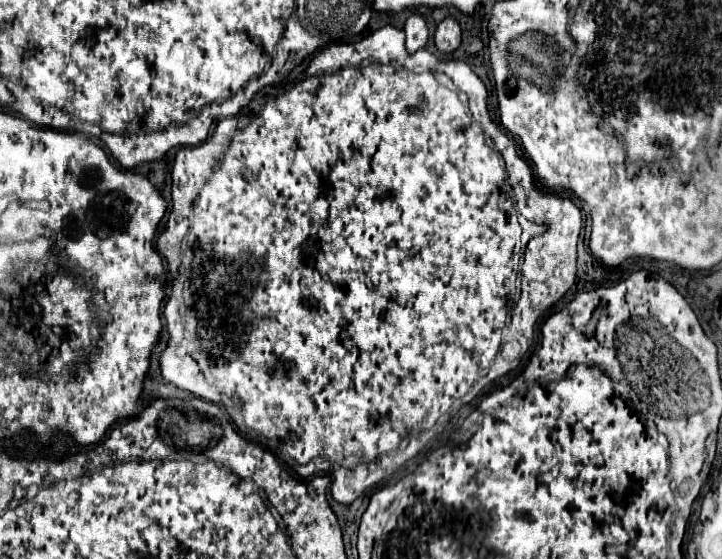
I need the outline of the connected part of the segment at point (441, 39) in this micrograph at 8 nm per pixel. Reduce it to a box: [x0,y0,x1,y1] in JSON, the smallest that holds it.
[435,17,461,53]

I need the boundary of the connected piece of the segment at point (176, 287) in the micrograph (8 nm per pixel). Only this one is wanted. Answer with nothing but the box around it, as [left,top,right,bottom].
[157,25,581,505]

